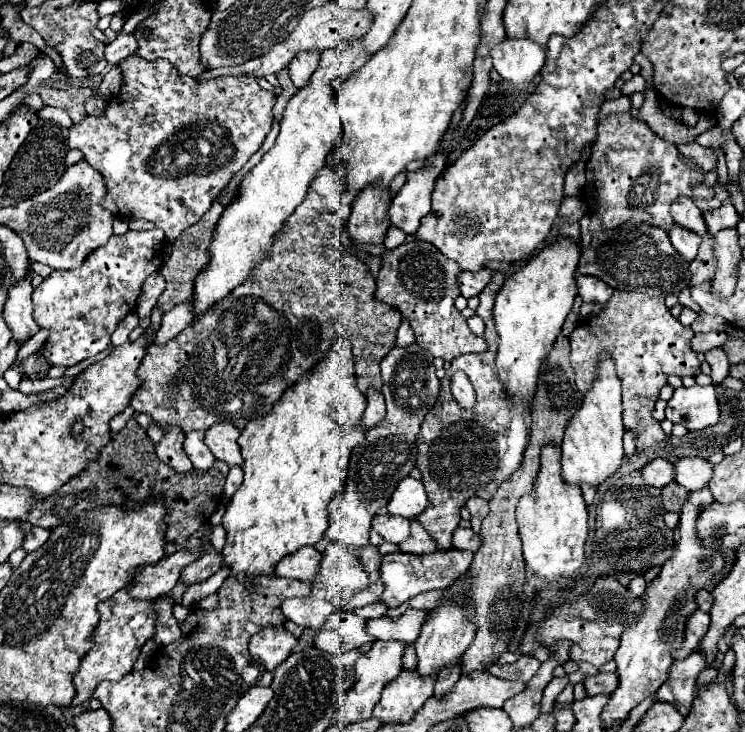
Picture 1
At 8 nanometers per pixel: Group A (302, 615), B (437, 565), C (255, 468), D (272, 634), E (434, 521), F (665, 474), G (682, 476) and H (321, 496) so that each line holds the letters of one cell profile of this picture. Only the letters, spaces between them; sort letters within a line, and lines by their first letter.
A
B
C H
D
E
F
G

